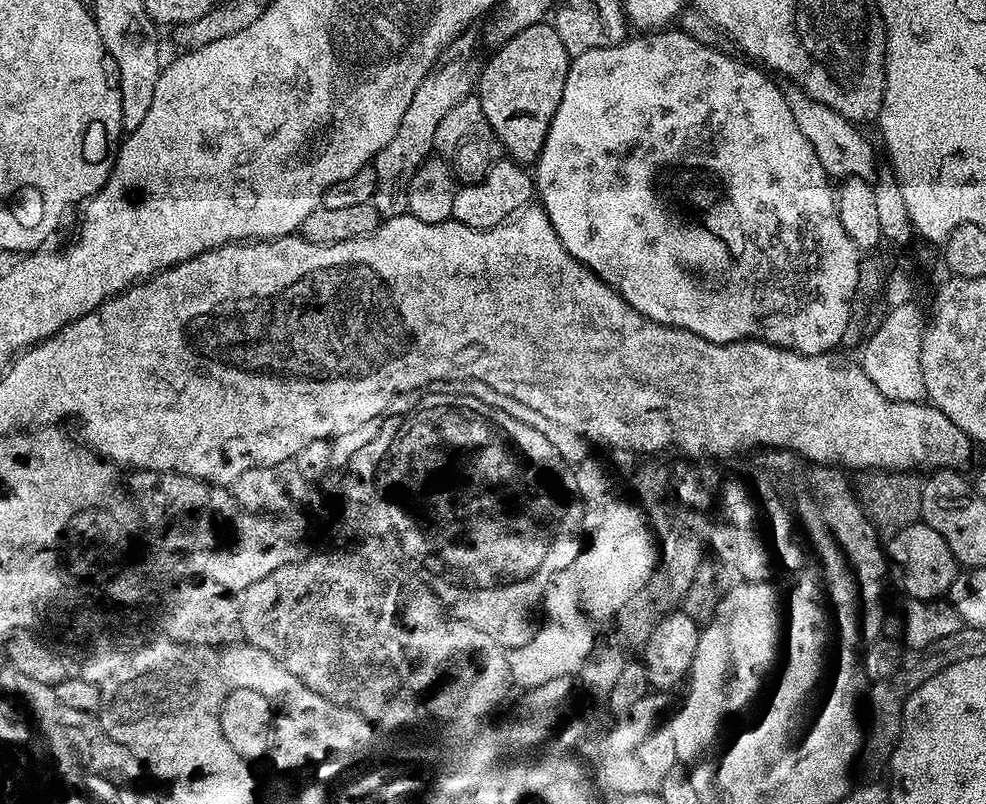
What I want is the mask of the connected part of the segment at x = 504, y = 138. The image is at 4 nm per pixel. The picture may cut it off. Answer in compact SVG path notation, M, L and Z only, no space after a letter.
M545 22L522 30L522 34L514 34L514 38L499 45L493 52L496 53L482 64L478 72L478 95L482 114L486 114L486 122L490 122L496 137L500 139L503 151L511 159L525 166L535 165L546 142L554 110L558 110L558 102L562 102L562 86L566 82L570 63L568 51L566 46L562 46L551 23Z

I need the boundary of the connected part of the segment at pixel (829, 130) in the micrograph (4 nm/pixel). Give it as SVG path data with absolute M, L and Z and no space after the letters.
M785 87L784 97L786 106L790 106L790 114L794 114L794 122L798 122L798 130L802 130L802 134L806 134L807 140L810 141L810 146L814 146L814 154L818 154L818 162L822 162L822 170L826 170L829 178L840 182L847 180L849 176L868 180L877 171L878 163L876 164L872 144L852 121L830 110L830 106L810 98L801 88Z

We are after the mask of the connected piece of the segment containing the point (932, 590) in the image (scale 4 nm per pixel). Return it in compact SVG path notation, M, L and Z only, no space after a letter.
M923 522L906 526L906 530L887 541L886 568L891 583L893 580L904 596L913 596L919 600L935 601L943 597L958 575L956 558L946 544L946 538L942 538L938 530Z

